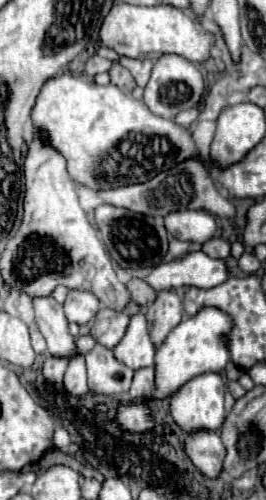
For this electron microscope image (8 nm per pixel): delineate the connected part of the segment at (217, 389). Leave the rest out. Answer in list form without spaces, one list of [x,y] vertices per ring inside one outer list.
[[[221,374],[195,376],[169,398],[171,414],[185,432],[219,430],[225,420],[223,394],[225,378]]]

